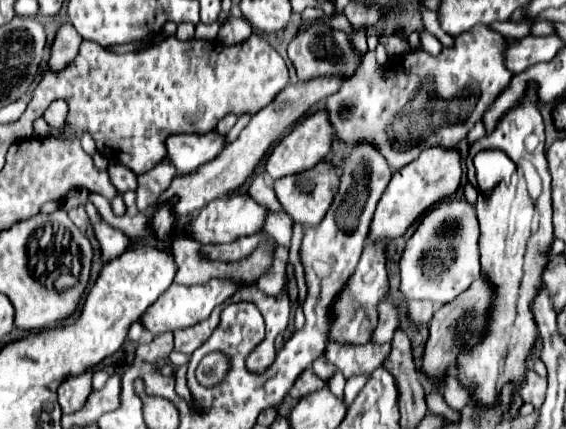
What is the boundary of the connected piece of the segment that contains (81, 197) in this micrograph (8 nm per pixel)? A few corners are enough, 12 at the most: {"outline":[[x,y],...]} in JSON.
{"outline":[[71,189],[63,209],[73,209],[87,201],[89,191]]}

